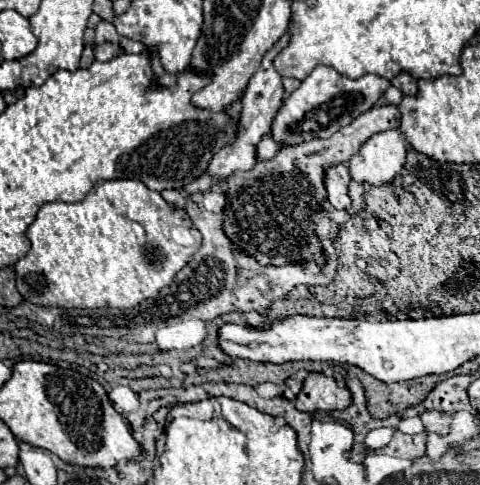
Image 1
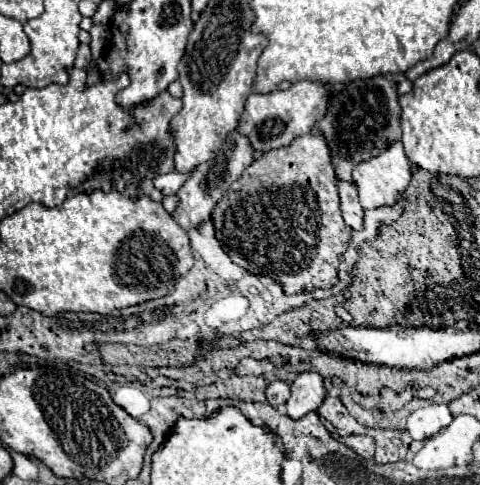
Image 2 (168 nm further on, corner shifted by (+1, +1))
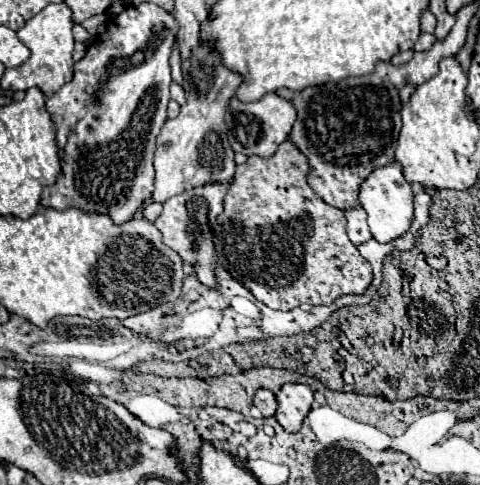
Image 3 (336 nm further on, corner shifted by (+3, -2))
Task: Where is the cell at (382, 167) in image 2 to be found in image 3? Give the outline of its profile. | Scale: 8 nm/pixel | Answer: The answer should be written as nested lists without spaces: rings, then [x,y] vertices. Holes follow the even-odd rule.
[[[397,162],[373,170],[373,174],[361,184],[359,200],[361,200],[361,206],[365,208],[365,212],[369,214],[369,228],[377,242],[381,242],[381,244],[393,242],[411,228],[411,222],[415,218],[413,216],[413,192],[411,192],[411,186],[407,184],[407,180],[403,178],[401,166]]]

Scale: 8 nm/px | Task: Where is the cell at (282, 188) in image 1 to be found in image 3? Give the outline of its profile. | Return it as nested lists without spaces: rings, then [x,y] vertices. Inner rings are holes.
[[[285,140],[277,152],[271,156],[271,158],[259,158],[259,156],[249,156],[245,164],[239,164],[237,166],[237,172],[235,172],[235,182],[229,186],[227,194],[225,194],[225,210],[223,214],[217,216],[215,220],[215,250],[217,250],[217,258],[219,258],[219,264],[227,266],[231,276],[235,276],[235,280],[239,280],[259,302],[263,302],[265,306],[273,308],[273,310],[291,310],[291,308],[297,308],[301,304],[309,304],[309,306],[319,306],[319,304],[331,304],[333,300],[337,300],[339,296],[343,294],[365,294],[371,280],[373,280],[373,272],[371,272],[371,264],[359,254],[359,250],[355,248],[355,244],[351,244],[351,240],[347,238],[347,232],[345,232],[345,214],[339,210],[339,208],[333,208],[329,204],[325,204],[307,184],[307,172],[309,172],[309,164],[305,160],[305,156],[295,148],[295,144],[291,140]]]

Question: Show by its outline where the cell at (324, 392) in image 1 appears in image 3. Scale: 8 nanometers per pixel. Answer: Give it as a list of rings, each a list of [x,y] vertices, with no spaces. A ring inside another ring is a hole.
[[[285,384],[275,398],[277,398],[277,412],[273,418],[287,432],[299,432],[303,418],[311,410],[313,390],[305,384]]]

